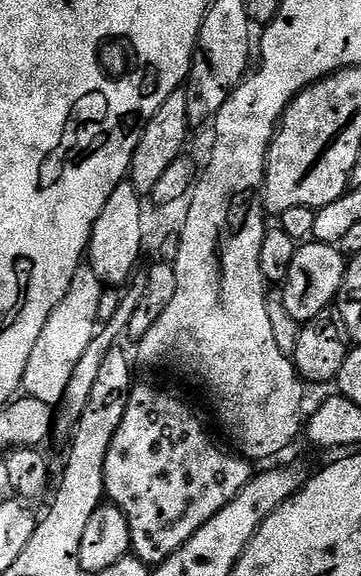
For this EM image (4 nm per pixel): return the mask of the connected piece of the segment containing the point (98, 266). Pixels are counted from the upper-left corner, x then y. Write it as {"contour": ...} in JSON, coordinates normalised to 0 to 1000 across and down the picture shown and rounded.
{"contour":[[[338,314],[327,326],[316,326],[316,333],[305,333],[305,347],[294,347],[294,361],[283,361],[260,389],[255,415],[238,436],[238,455],[252,462],[266,484],[285,490],[291,498],[341,498],[357,488],[352,483],[377,469],[377,453],[399,427],[399,358],[388,351],[396,351],[393,339],[366,325],[363,314]]]}

